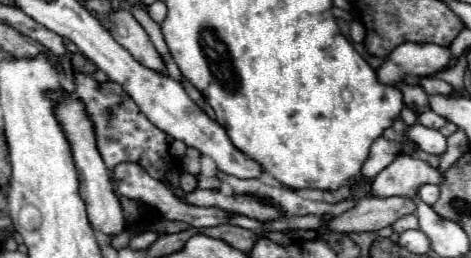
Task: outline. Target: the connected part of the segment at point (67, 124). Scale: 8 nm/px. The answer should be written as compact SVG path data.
M52 93L50 97L58 101L56 115L58 115L58 121L64 127L64 133L66 133L70 145L72 145L74 163L76 163L76 169L78 169L78 175L80 175L80 195L82 195L82 199L86 203L88 221L100 233L104 233L108 237L116 237L118 233L124 231L122 205L120 205L120 199L118 199L118 195L114 191L114 183L112 183L110 171L106 169L102 157L98 155L98 149L94 147L92 123L90 123L90 119L86 119L86 111L84 111L82 103L74 103L68 93Z

